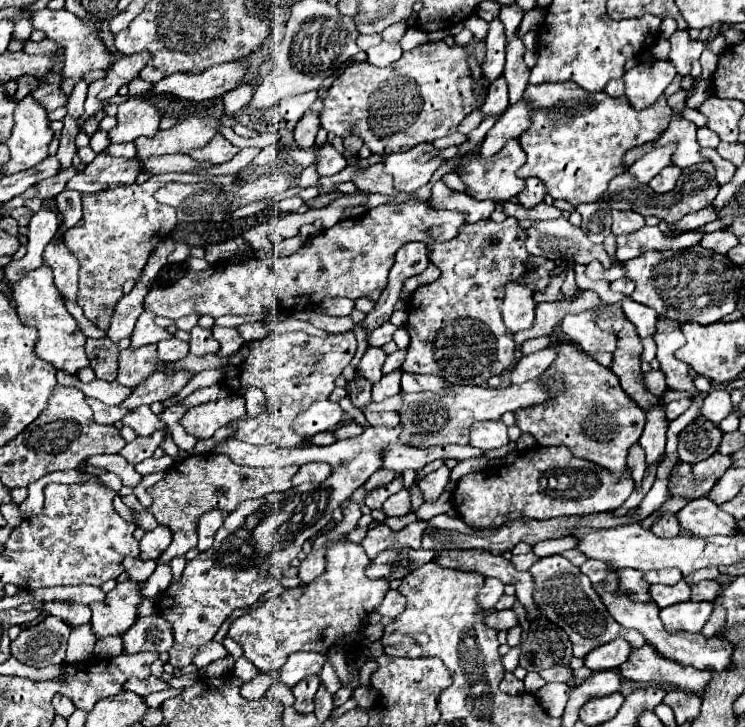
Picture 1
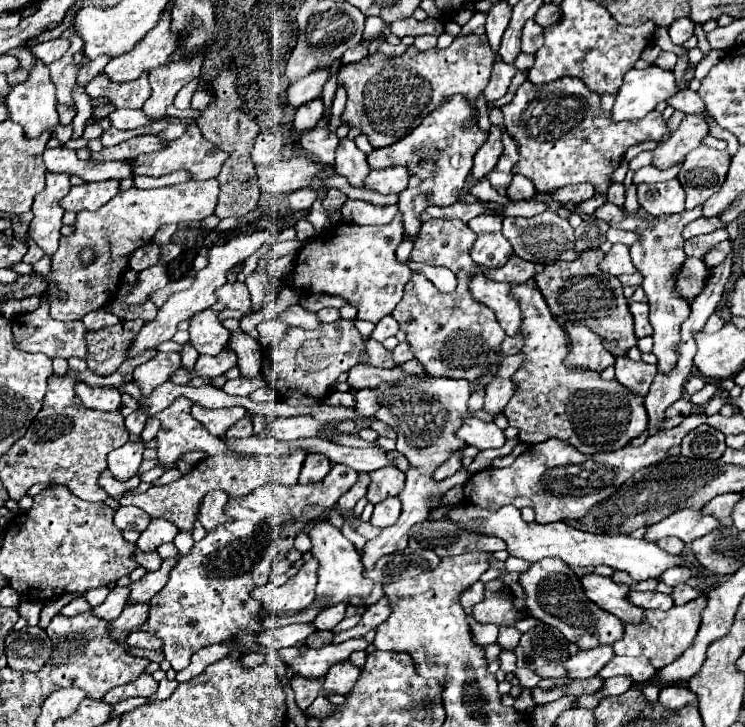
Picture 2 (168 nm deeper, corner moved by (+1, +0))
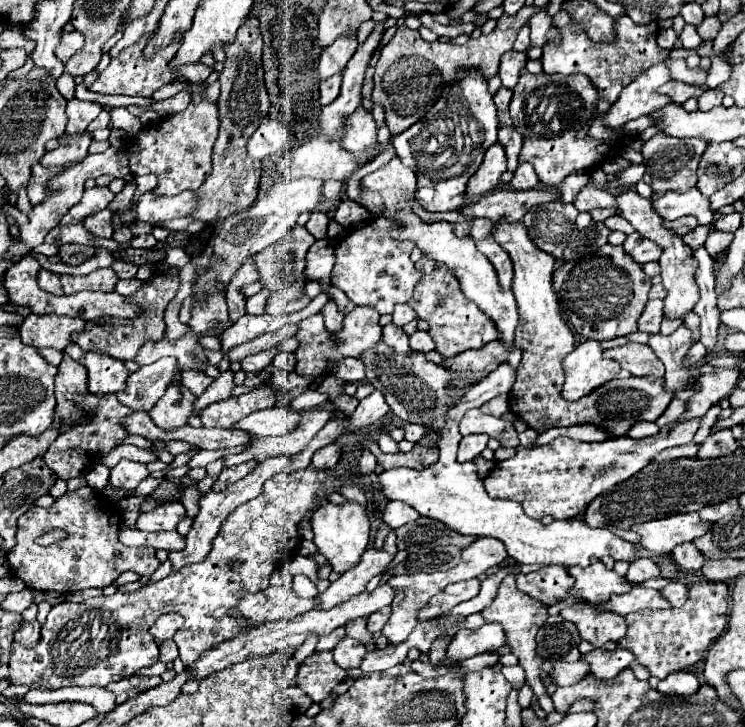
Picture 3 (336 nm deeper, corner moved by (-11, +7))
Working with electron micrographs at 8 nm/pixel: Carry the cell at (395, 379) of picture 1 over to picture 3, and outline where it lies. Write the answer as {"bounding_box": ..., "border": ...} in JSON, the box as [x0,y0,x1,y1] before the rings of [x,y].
{"bounding_box":[348,389,388,433],"border":[[[374,389],[366,399],[362,399],[354,411],[354,415],[350,417],[350,429],[348,433],[358,433],[362,429],[368,429],[376,419],[380,419],[382,415],[388,413],[388,403],[384,401],[384,395]]]}

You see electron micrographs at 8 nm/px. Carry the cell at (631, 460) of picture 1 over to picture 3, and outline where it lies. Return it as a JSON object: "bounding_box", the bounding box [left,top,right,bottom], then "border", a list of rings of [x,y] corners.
{"bounding_box":[628,421,660,439],"border":[[[642,421],[642,423],[636,423],[636,425],[628,431],[628,435],[634,437],[634,439],[644,439],[644,437],[656,435],[658,431],[660,431],[660,429],[658,429],[656,423],[646,423],[646,421]]]}

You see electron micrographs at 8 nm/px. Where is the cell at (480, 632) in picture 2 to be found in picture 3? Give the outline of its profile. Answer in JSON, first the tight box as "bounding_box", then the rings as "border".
{"bounding_box":[448,623,504,663],"border":[[[484,623],[480,629],[460,629],[448,647],[448,663],[464,661],[500,647],[504,647],[504,629],[496,623]]]}

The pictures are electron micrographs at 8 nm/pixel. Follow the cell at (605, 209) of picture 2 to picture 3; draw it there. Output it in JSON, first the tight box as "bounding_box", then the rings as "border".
{"bounding_box":[574,183,616,211],"border":[[[588,183],[576,197],[574,207],[578,211],[590,211],[594,207],[616,207],[616,197],[602,187],[596,187],[594,183]]]}

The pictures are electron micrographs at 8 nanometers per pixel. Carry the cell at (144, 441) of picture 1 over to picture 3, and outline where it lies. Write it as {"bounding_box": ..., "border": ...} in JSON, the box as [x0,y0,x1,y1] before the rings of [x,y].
{"bounding_box":[110,459,150,491],"border":[[[122,459],[110,473],[110,485],[114,487],[124,487],[128,491],[136,489],[138,483],[142,479],[146,479],[150,475],[150,471],[146,469],[144,463],[136,463],[136,461],[128,461]]]}

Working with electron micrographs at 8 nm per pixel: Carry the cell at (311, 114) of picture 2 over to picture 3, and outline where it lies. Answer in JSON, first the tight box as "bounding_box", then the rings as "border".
{"bounding_box":[320,75,342,107],"border":[[[334,75],[334,77],[320,83],[320,107],[328,105],[332,99],[338,97],[340,83],[342,83],[342,75]]]}

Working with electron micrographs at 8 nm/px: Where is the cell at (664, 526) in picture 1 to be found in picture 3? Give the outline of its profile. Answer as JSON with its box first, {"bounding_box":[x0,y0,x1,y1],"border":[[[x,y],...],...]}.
{"bounding_box":[672,543,704,571],"border":[[[692,543],[676,545],[676,549],[672,551],[672,559],[682,569],[694,569],[694,571],[700,571],[700,567],[704,563],[704,555]]]}

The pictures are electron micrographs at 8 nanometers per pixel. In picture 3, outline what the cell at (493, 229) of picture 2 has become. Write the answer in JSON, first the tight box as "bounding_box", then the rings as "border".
{"bounding_box":[476,231,514,289],"border":[[[490,231],[490,235],[482,241],[476,241],[476,247],[480,253],[484,253],[492,265],[496,267],[496,273],[498,273],[498,279],[500,279],[500,285],[504,289],[508,289],[512,285],[512,277],[514,277],[514,265],[512,265],[512,259],[508,257],[508,253],[494,241],[494,233]]]}

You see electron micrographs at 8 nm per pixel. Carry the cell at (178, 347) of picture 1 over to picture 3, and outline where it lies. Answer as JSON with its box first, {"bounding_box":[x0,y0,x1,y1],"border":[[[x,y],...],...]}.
{"bounding_box":[116,357,176,411],"border":[[[164,357],[160,361],[154,361],[152,365],[140,367],[136,373],[130,373],[128,387],[116,395],[134,411],[150,411],[164,395],[164,389],[172,385],[174,375],[176,361],[172,361],[172,357]]]}

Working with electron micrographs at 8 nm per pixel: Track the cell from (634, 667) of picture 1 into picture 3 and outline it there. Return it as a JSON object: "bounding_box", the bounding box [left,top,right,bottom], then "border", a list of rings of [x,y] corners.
{"bounding_box":[584,649,634,679],"border":[[[594,649],[584,655],[584,659],[590,663],[590,673],[596,675],[598,679],[612,679],[630,663],[634,661],[634,655],[628,653],[626,649],[616,649],[616,651],[604,651],[604,649]]]}

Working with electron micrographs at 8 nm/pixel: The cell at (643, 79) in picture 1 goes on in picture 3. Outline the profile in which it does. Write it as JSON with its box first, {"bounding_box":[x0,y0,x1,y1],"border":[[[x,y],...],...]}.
{"bounding_box":[604,63,672,129],"border":[[[656,63],[644,73],[640,73],[640,77],[636,77],[628,87],[624,87],[618,101],[610,107],[604,117],[604,125],[608,129],[622,127],[630,119],[654,113],[654,109],[662,109],[662,105],[670,105],[672,99],[658,93],[658,87],[662,87],[668,79],[672,77],[666,63]]]}

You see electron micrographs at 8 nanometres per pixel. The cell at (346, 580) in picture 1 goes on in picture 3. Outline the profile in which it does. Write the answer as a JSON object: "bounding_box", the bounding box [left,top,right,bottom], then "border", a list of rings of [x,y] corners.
{"bounding_box":[310,501,370,573],"border":[[[330,501],[322,503],[320,507],[316,507],[310,523],[312,523],[314,543],[316,543],[318,551],[328,557],[328,561],[336,573],[346,573],[348,569],[352,569],[360,563],[360,557],[368,545],[370,521],[368,521],[366,511],[358,503],[354,503],[354,501],[346,501],[342,505],[336,505]]]}

